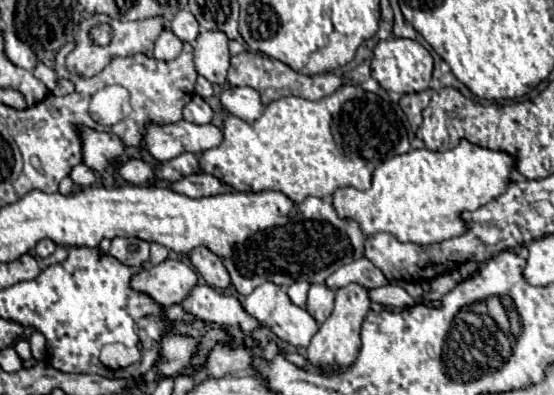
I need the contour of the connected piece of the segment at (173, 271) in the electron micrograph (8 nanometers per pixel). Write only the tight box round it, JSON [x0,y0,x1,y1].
[132,260,196,308]

